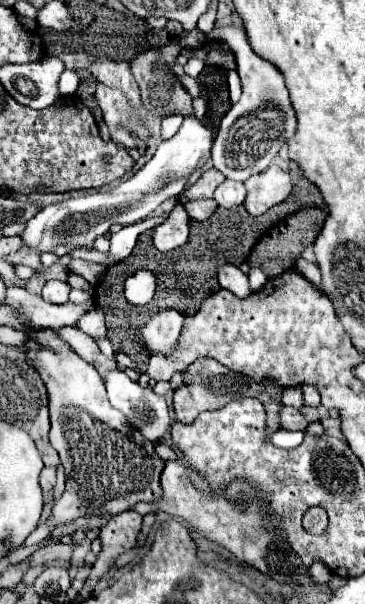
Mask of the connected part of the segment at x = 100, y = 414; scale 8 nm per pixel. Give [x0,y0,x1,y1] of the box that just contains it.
[27,328,165,524]

